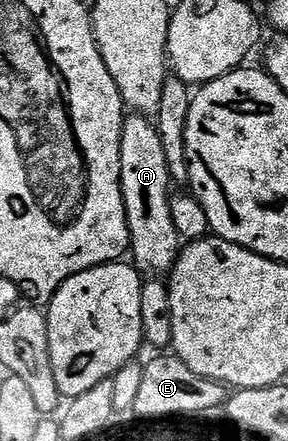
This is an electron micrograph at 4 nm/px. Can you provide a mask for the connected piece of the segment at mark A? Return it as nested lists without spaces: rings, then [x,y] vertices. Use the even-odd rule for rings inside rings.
[[[128,114],[121,129],[121,189],[131,234],[129,255],[140,272],[155,277],[163,277],[170,272],[181,250],[177,225],[173,225],[171,187],[173,180],[169,161],[165,161],[165,148],[161,146],[158,127],[148,116]]]

